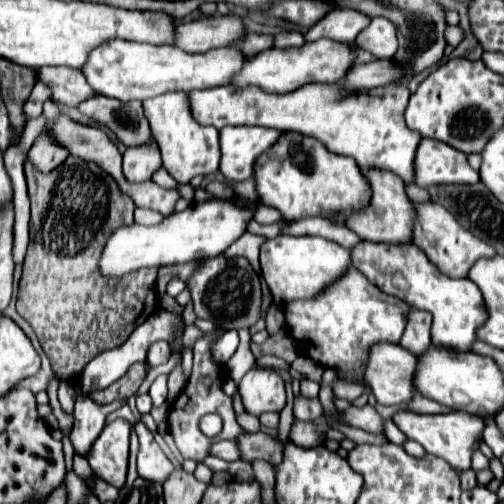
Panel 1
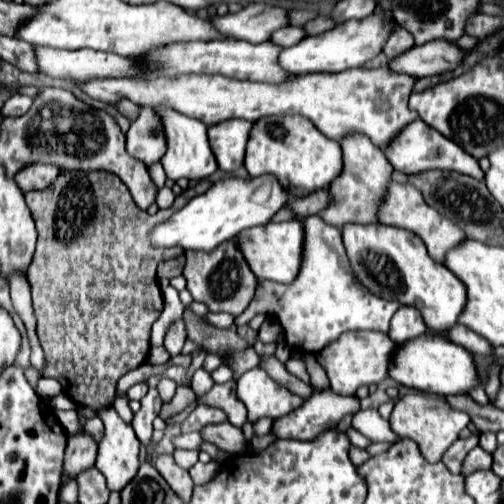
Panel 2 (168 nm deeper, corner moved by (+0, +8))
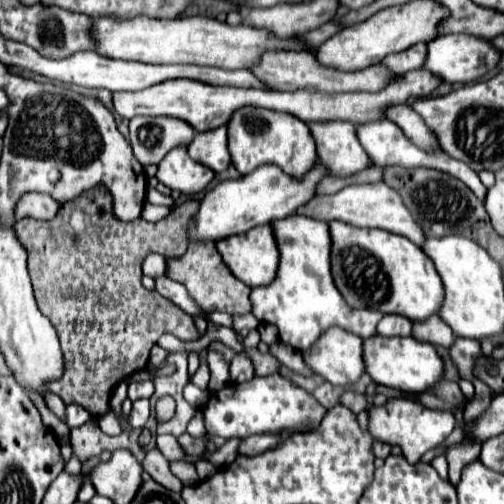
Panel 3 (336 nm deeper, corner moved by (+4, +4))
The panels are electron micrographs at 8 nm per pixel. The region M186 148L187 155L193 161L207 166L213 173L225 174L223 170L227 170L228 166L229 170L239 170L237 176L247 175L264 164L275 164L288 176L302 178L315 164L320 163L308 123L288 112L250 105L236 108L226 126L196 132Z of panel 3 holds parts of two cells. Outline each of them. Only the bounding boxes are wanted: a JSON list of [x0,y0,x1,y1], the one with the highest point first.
[[227,106,320,178],[186,126,231,174]]

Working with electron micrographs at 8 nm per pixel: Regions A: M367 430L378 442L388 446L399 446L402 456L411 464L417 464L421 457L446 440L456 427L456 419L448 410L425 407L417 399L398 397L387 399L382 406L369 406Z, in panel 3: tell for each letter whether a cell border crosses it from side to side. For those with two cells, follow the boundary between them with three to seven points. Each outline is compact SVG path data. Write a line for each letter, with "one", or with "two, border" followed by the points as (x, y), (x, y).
A: one

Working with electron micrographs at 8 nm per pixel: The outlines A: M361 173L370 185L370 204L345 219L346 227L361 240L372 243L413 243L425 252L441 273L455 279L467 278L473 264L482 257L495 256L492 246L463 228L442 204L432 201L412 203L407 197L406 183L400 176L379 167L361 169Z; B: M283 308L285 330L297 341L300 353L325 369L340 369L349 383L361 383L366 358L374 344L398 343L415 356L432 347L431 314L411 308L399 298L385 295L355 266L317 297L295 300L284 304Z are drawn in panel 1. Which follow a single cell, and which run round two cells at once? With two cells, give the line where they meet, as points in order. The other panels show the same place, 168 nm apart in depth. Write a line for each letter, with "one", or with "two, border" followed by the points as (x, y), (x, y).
A: two, border (414, 203), (413, 206), (416, 214), (413, 220), (412, 242)
B: two, border (412, 308), (406, 316), (405, 327), (398, 342)

